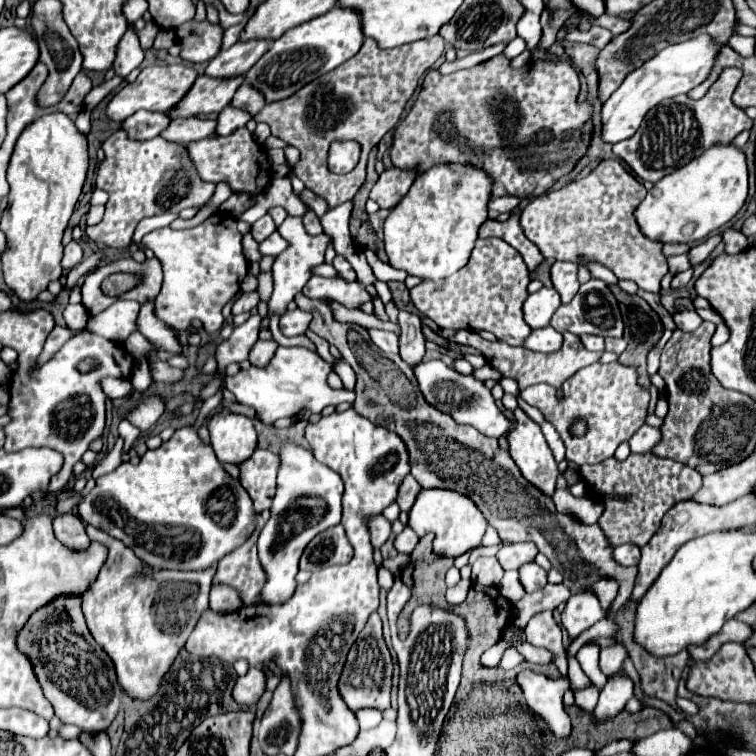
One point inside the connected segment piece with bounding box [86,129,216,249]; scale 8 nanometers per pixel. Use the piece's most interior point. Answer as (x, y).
(143, 178)

